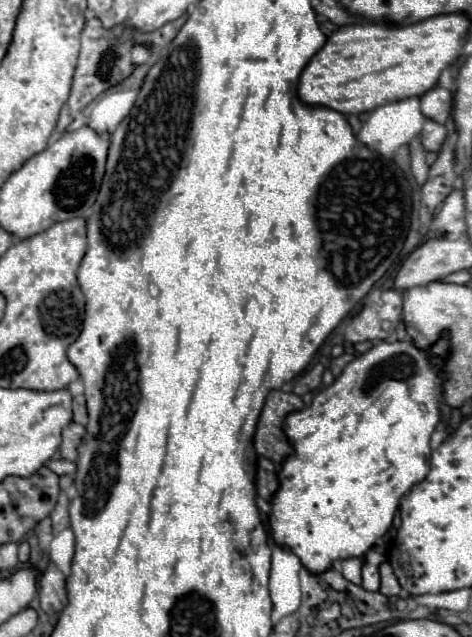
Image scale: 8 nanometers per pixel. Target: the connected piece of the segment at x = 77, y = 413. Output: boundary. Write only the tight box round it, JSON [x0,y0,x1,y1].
[73,395,87,425]

